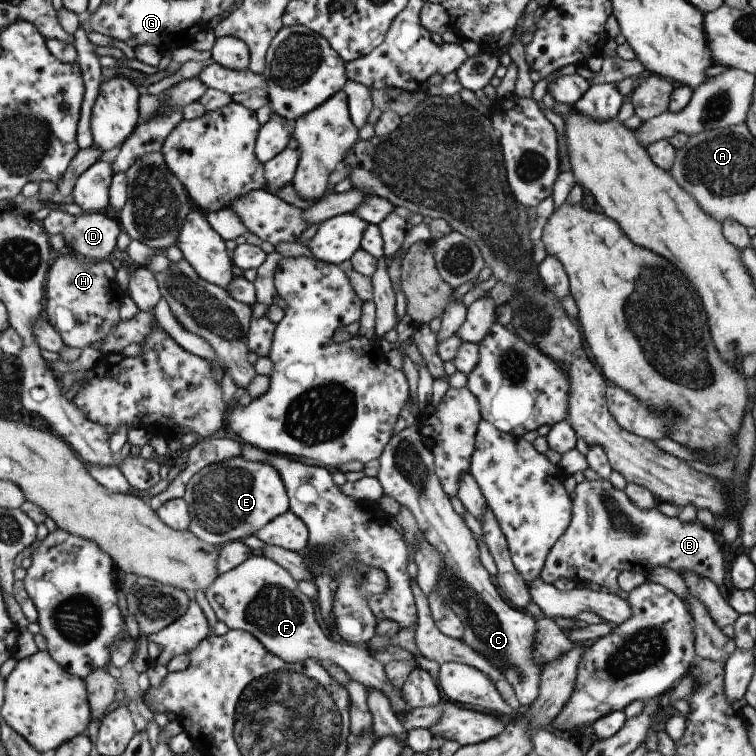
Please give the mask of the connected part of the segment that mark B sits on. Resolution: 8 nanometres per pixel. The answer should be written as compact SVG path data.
M587 479L578 483L572 494L572 518L566 532L548 553L542 568L544 582L554 584L559 578L575 582L598 584L612 594L618 594L618 577L623 570L650 576L654 568L666 566L680 574L694 572L716 586L725 578L725 558L714 534L698 520L682 522L678 517L662 514L657 506L640 510L609 480Z

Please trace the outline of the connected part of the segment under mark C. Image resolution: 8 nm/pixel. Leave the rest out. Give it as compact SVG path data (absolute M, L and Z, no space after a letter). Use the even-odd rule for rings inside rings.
M416 425L393 434L380 455L380 470L376 478L386 496L394 498L412 512L425 539L442 554L444 572L433 589L440 592L446 604L462 621L462 640L502 672L502 677L510 682L509 689L515 692L524 709L538 698L540 688L540 664L536 664L532 656L537 618L516 607L512 608L490 581L490 573L480 562L476 537L464 519L454 511L449 496L442 488L430 447L422 440Z

